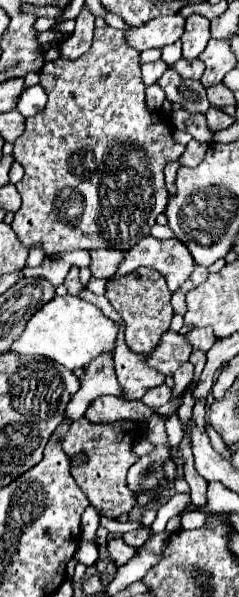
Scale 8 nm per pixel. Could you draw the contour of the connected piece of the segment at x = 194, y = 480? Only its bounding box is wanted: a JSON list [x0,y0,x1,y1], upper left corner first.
[179,433,208,507]

